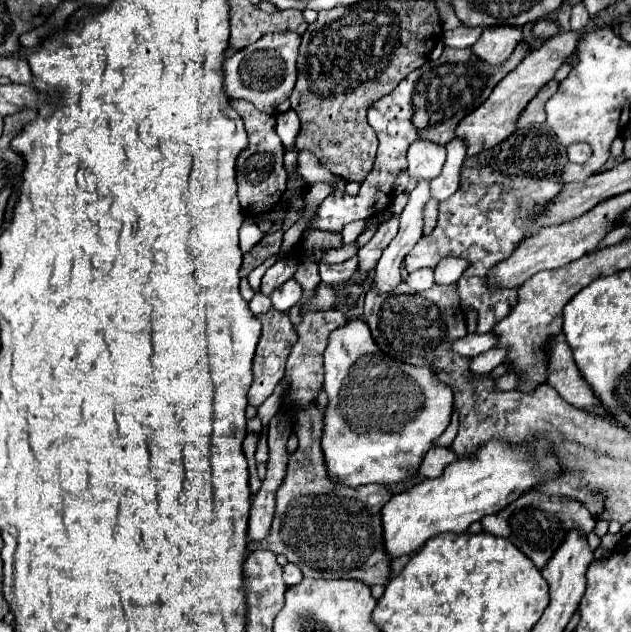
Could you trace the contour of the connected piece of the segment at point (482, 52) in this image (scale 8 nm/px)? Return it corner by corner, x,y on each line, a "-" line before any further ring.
491,26
483,30
479,44
473,44
471,50
483,62
489,62
491,66
499,66
501,62
505,62
505,58
509,58
509,54
513,54
519,38
523,38
519,28

